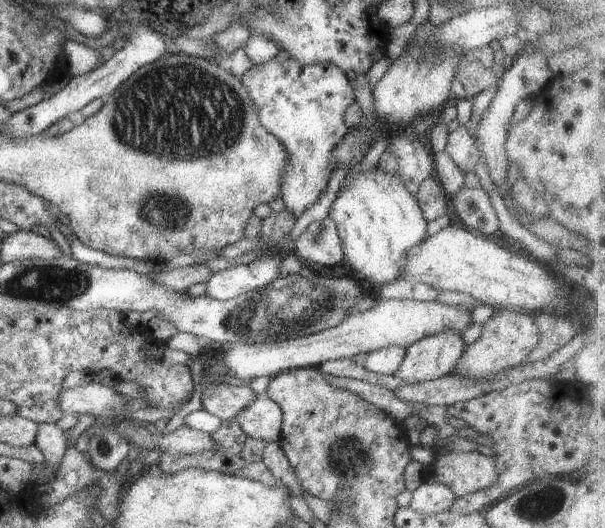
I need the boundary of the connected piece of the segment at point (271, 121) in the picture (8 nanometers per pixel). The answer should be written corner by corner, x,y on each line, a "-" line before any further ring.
281,50
281,57
276,56
252,65
241,78
241,83
247,87
249,97
253,99
255,107
259,107
259,121
261,125
281,141
281,145
285,147
285,151
289,153
287,159
287,167
281,175
281,198
286,204
289,215
299,217
304,211
307,211
313,203
317,203
327,187
329,181
329,173
333,169
333,149
337,147
337,143
341,141
341,137
347,133
349,127
345,123
345,111
349,105
356,102
354,89
349,83
349,79
345,77
345,73
341,73
335,65
301,65
297,59
293,59
289,53

